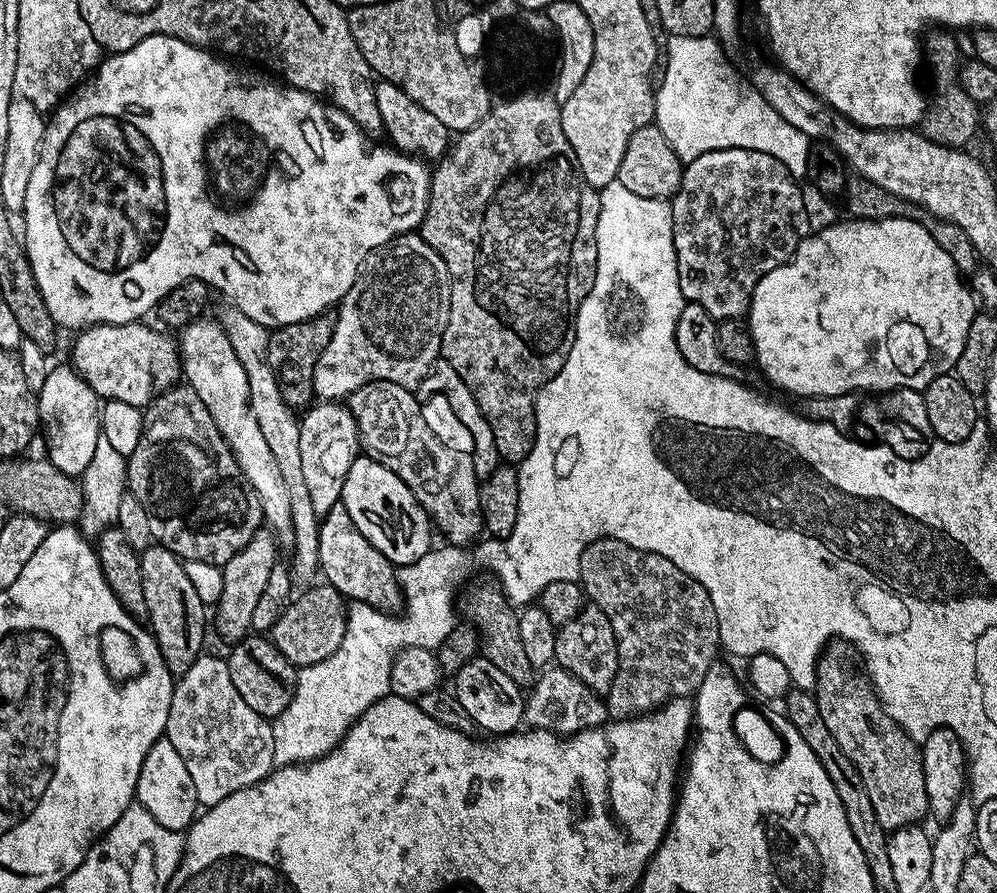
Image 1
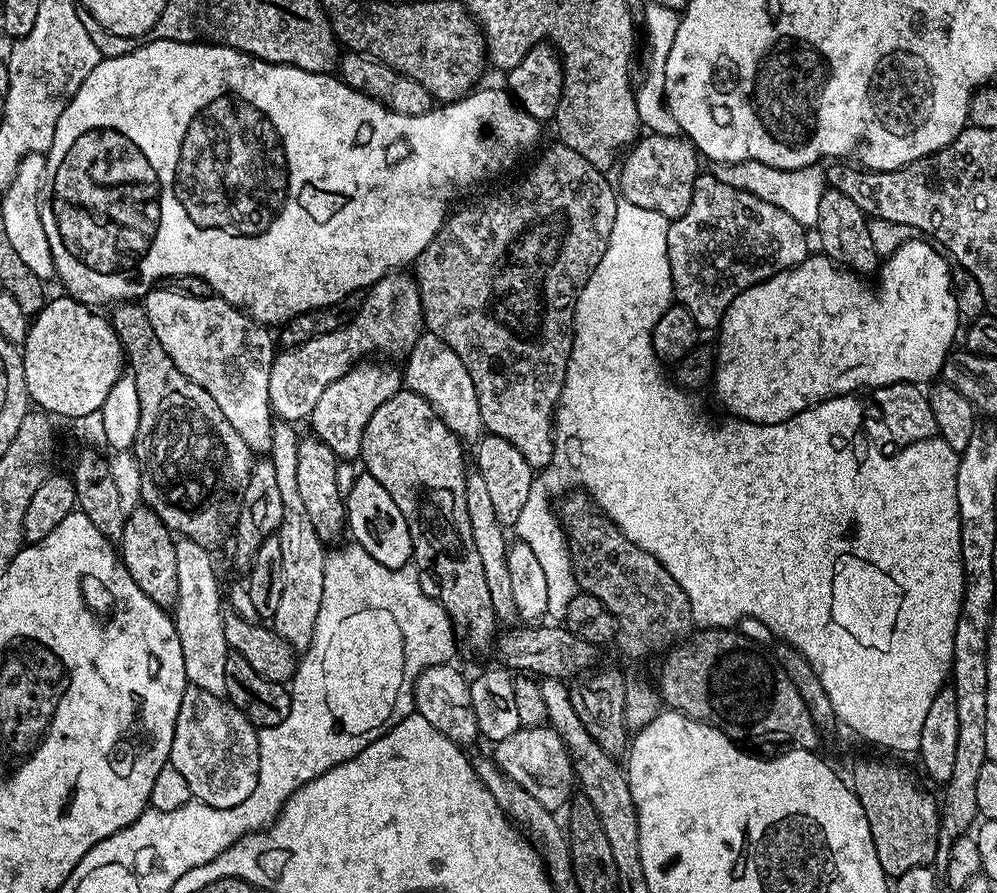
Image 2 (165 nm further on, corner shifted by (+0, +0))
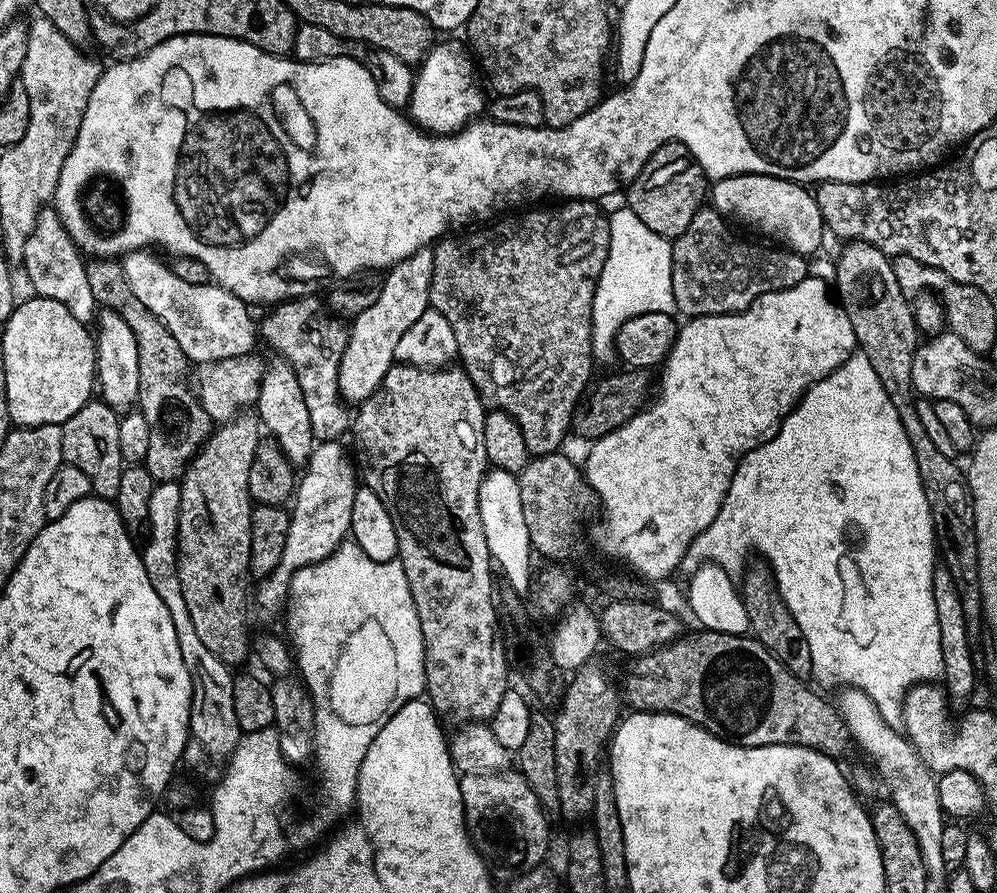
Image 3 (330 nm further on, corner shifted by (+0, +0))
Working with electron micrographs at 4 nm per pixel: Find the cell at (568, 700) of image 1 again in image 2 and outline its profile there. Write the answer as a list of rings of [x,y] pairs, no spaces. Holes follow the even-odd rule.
[[[551,726],[538,728],[520,727],[510,738],[495,741],[491,759],[496,761],[501,772],[513,780],[526,794],[530,794],[544,808],[549,810],[563,809],[569,803],[574,792],[574,777],[572,774],[572,759],[568,747]]]

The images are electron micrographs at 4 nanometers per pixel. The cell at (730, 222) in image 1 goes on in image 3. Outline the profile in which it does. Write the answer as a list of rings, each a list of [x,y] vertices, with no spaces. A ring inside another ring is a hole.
[[[701,206],[694,214],[694,218],[690,218],[690,226],[685,232],[671,241],[672,289],[674,290],[674,302],[676,303],[677,313],[682,314],[682,312],[685,312],[685,317],[691,318],[694,316],[721,316],[722,314],[730,314],[731,312],[744,312],[762,294],[773,292],[774,290],[782,290],[790,286],[798,286],[798,282],[802,282],[809,276],[807,272],[807,259],[799,256],[797,252],[789,252],[788,249],[783,246],[768,246],[772,248],[763,248],[760,244],[751,244],[750,241],[743,240],[740,236],[735,236],[728,227],[730,227],[729,221],[721,216],[715,208],[711,206]]]

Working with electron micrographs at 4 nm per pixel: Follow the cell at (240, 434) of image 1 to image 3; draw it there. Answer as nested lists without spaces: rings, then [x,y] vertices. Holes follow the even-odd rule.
[[[141,250],[129,252],[127,256],[123,257],[122,263],[126,270],[126,279],[130,281],[134,295],[146,305],[146,310],[154,313],[170,330],[170,334],[174,334],[174,339],[178,342],[178,346],[182,346],[182,350],[188,355],[189,361],[202,365],[210,360],[249,355],[255,349],[252,347],[258,344],[258,324],[254,316],[252,320],[251,314],[248,313],[251,312],[249,305],[215,282],[209,282],[202,286],[182,282],[182,278],[178,278],[178,274],[174,274],[171,267],[167,263],[163,264],[155,254],[157,255],[152,250]]]

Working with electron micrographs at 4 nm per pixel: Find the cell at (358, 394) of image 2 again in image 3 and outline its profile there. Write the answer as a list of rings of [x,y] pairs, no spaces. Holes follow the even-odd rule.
[[[431,247],[419,248],[417,252],[410,254],[410,258],[406,258],[387,269],[382,294],[378,294],[378,302],[374,302],[374,306],[368,307],[367,310],[362,310],[362,314],[358,314],[351,321],[346,350],[342,354],[342,362],[338,370],[338,386],[345,401],[363,402],[370,398],[370,394],[374,394],[374,390],[380,385],[382,378],[386,378],[386,374],[396,360],[394,349],[398,347],[402,334],[406,334],[406,330],[410,330],[410,326],[414,326],[414,322],[418,322],[418,318],[422,318],[422,314],[429,311],[428,295],[430,294],[432,271],[434,270],[432,254]]]

